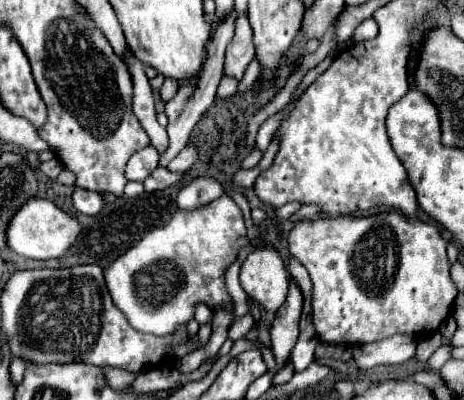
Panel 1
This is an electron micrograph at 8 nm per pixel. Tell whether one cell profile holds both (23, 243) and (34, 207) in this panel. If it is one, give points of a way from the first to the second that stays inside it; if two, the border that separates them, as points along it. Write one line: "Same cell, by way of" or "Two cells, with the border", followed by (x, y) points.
Same cell, by way of (27, 225)

